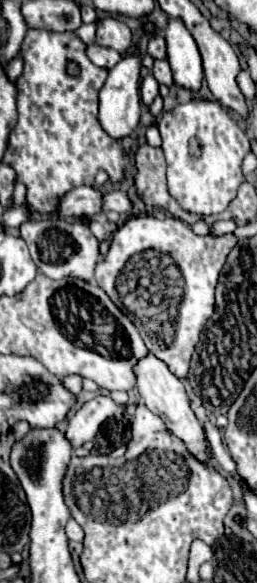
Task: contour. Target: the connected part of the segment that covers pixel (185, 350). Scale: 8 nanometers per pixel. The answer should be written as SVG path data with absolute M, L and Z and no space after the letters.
M137 216L127 220L113 236L111 248L107 256L95 268L95 280L107 292L107 296L127 310L123 302L127 302L127 294L135 290L135 282L151 270L151 254L163 254L163 262L171 266L171 270L179 270L179 314L175 314L175 334L171 334L171 342L155 342L155 338L147 338L151 342L151 352L167 362L171 372L177 378L185 378L189 372L189 362L199 342L201 330L205 322L211 318L215 310L215 286L221 274L221 268L227 260L227 254L237 244L233 234L225 236L197 236L185 222L179 218L165 218L157 220L153 216Z

